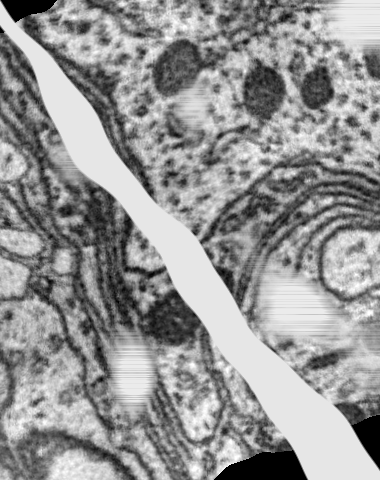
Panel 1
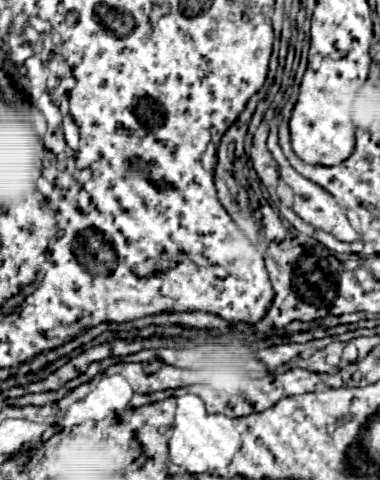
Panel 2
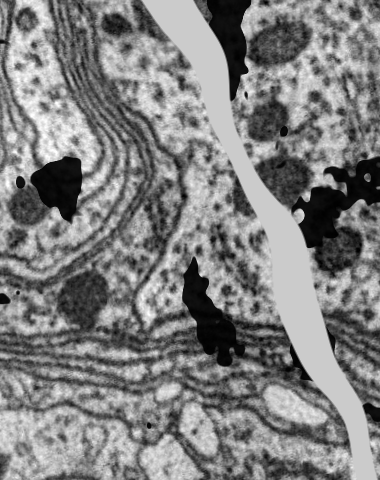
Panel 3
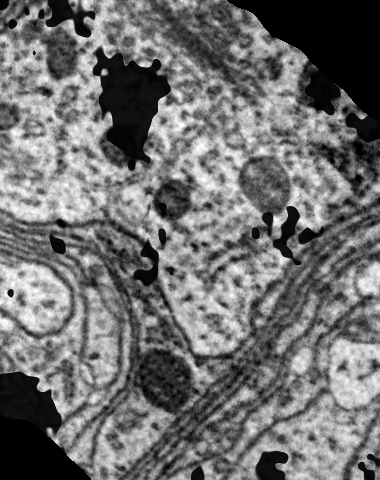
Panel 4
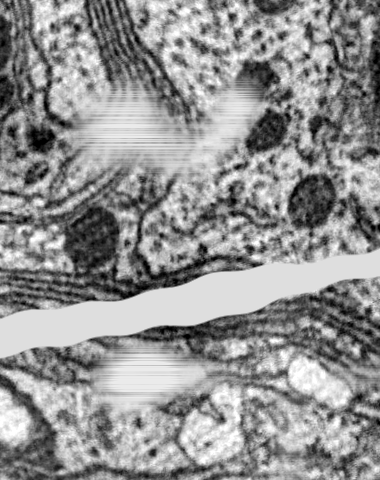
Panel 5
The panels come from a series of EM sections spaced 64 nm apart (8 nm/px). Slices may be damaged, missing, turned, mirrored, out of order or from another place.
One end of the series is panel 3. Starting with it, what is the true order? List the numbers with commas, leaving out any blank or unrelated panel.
3, 1, 5, 2, 4

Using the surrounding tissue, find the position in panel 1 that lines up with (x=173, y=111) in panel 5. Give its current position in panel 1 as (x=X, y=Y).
(x=305, y=177)

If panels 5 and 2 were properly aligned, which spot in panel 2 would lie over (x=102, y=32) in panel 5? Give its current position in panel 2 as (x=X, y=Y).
(x=296, y=70)

